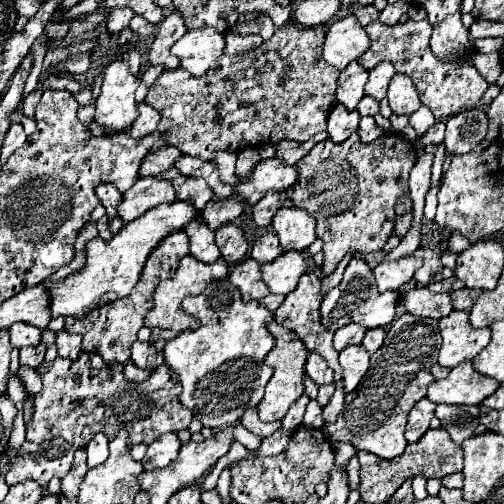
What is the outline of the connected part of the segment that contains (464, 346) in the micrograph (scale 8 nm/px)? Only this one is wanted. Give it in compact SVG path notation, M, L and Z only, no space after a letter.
M450 311L440 319L442 347L438 363L454 369L462 361L474 359L490 343L490 327L472 327L466 311Z

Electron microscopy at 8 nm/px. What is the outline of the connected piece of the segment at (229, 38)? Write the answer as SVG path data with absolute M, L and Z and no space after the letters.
M226 33L226 55L240 55L244 51L256 49L264 39L260 35L234 35L234 33Z

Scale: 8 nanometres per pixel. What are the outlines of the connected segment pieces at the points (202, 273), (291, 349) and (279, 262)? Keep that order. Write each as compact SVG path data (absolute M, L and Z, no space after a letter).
M186 255L184 259L180 259L180 265L176 269L176 273L172 275L172 279L166 279L162 281L158 287L156 287L156 293L154 293L154 307L148 311L146 319L144 319L144 325L146 327L160 327L160 329L174 329L174 331L186 331L186 329L192 329L196 327L196 317L188 315L184 309L182 309L182 299L188 297L188 295L200 295L208 283L212 281L220 281L220 279L226 279L230 273L228 269L228 263L220 257L218 261L206 265L198 259L194 259L192 255Z
M270 321L268 323L268 329L270 333L274 335L276 339L276 345L274 349L266 355L264 363L274 367L274 375L270 377L268 385L266 385L266 393L264 393L264 399L260 401L260 405L256 407L258 409L258 417L260 421L264 423L270 423L270 421L278 421L286 415L290 403L294 403L302 393L304 393L304 385L302 385L302 377L304 377L304 363L306 363L306 357L308 357L308 351L304 347L304 343L296 337L296 333L284 329L282 325Z
M286 251L270 263L260 265L262 281L268 285L270 293L288 295L296 289L300 275L306 271L306 263L300 253Z

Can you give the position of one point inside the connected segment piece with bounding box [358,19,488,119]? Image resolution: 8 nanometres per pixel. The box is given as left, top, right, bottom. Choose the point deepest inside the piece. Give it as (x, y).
(446, 86)

